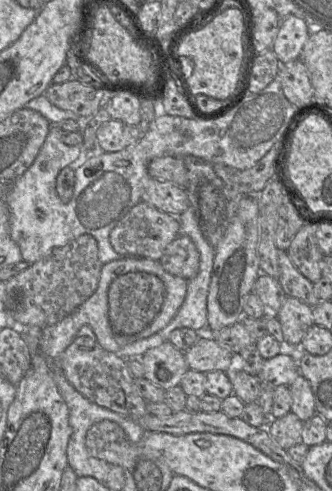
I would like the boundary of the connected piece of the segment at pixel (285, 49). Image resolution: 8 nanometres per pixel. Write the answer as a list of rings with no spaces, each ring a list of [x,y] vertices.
[[[296,16],[282,18],[272,46],[280,63],[299,59],[309,35],[310,28],[305,20]]]

